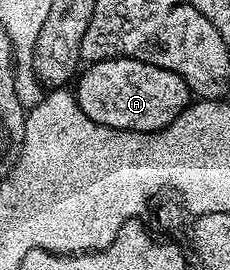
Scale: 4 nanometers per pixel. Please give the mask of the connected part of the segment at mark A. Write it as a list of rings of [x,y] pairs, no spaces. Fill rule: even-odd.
[[[113,57],[107,61],[95,61],[87,69],[90,70],[86,74],[83,72],[76,81],[78,105],[88,119],[113,129],[154,133],[175,124],[192,101],[190,89],[180,75],[147,61]]]

